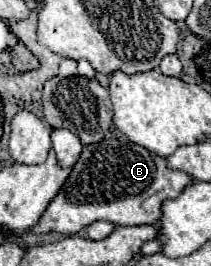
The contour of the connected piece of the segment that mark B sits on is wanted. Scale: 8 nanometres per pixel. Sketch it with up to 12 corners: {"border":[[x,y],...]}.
{"border":[[124,140],[88,144],[32,234],[154,224],[194,178]]}

